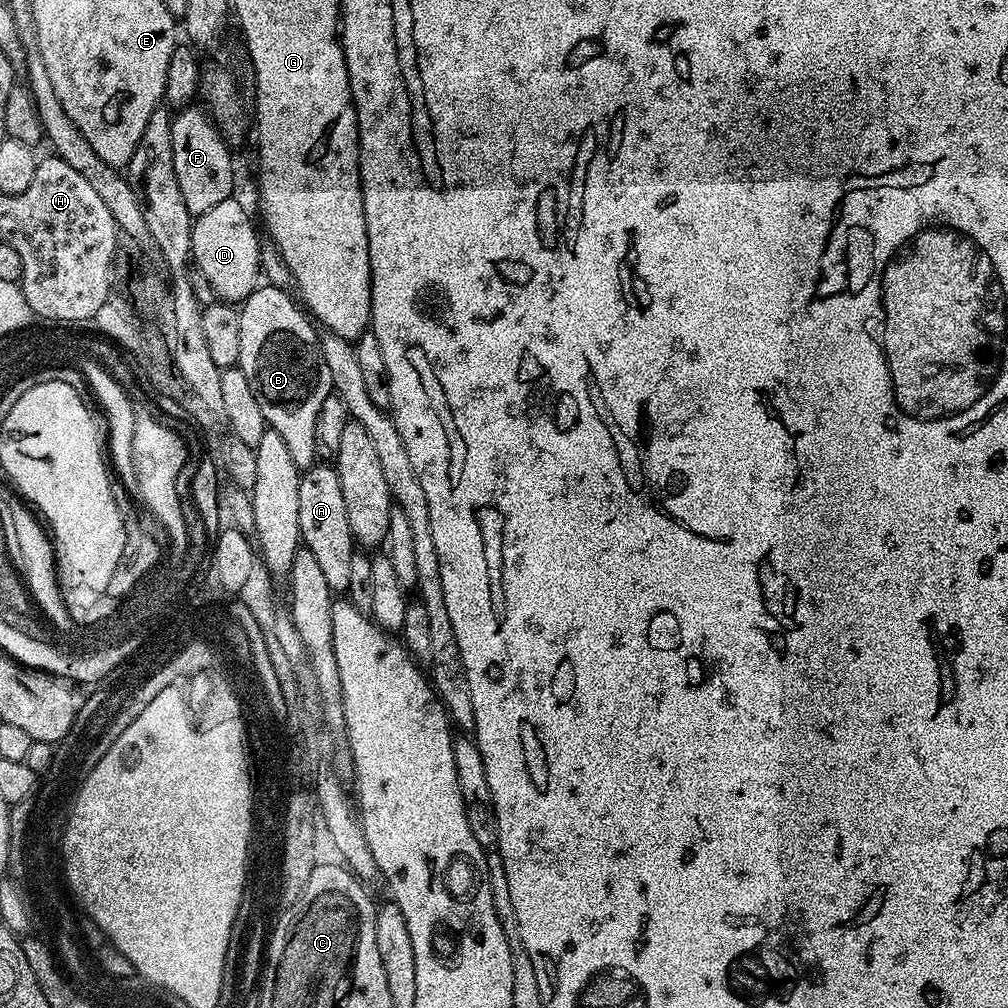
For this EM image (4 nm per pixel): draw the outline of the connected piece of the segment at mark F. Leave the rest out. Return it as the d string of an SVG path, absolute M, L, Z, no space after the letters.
M189 106L179 109L172 116L172 141L174 142L174 178L182 190L182 202L194 218L206 214L218 202L233 199L232 187L236 172L232 169L232 152L229 141L216 127L216 121L203 107Z

